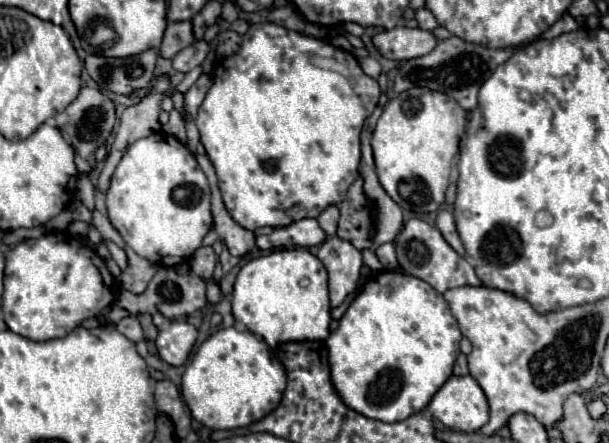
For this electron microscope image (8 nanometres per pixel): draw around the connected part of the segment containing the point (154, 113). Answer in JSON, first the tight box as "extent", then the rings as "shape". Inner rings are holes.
{"extent":[97,75,171,191],"shape":[[[159,75],[159,77],[153,79],[153,85],[151,85],[149,93],[137,105],[131,105],[123,111],[123,115],[119,119],[119,131],[117,131],[115,143],[113,143],[113,147],[107,155],[105,167],[99,175],[99,183],[97,183],[99,191],[107,191],[109,179],[111,179],[117,163],[121,161],[121,155],[125,153],[125,149],[133,141],[161,131],[161,125],[159,125],[161,101],[169,93],[171,93],[171,79],[167,75]]]}

